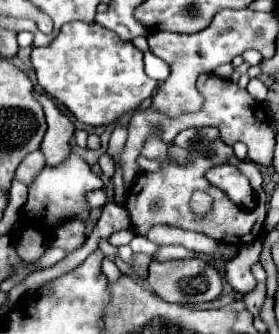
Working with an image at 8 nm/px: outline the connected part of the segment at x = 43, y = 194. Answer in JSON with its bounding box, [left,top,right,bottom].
[26,154,102,230]

